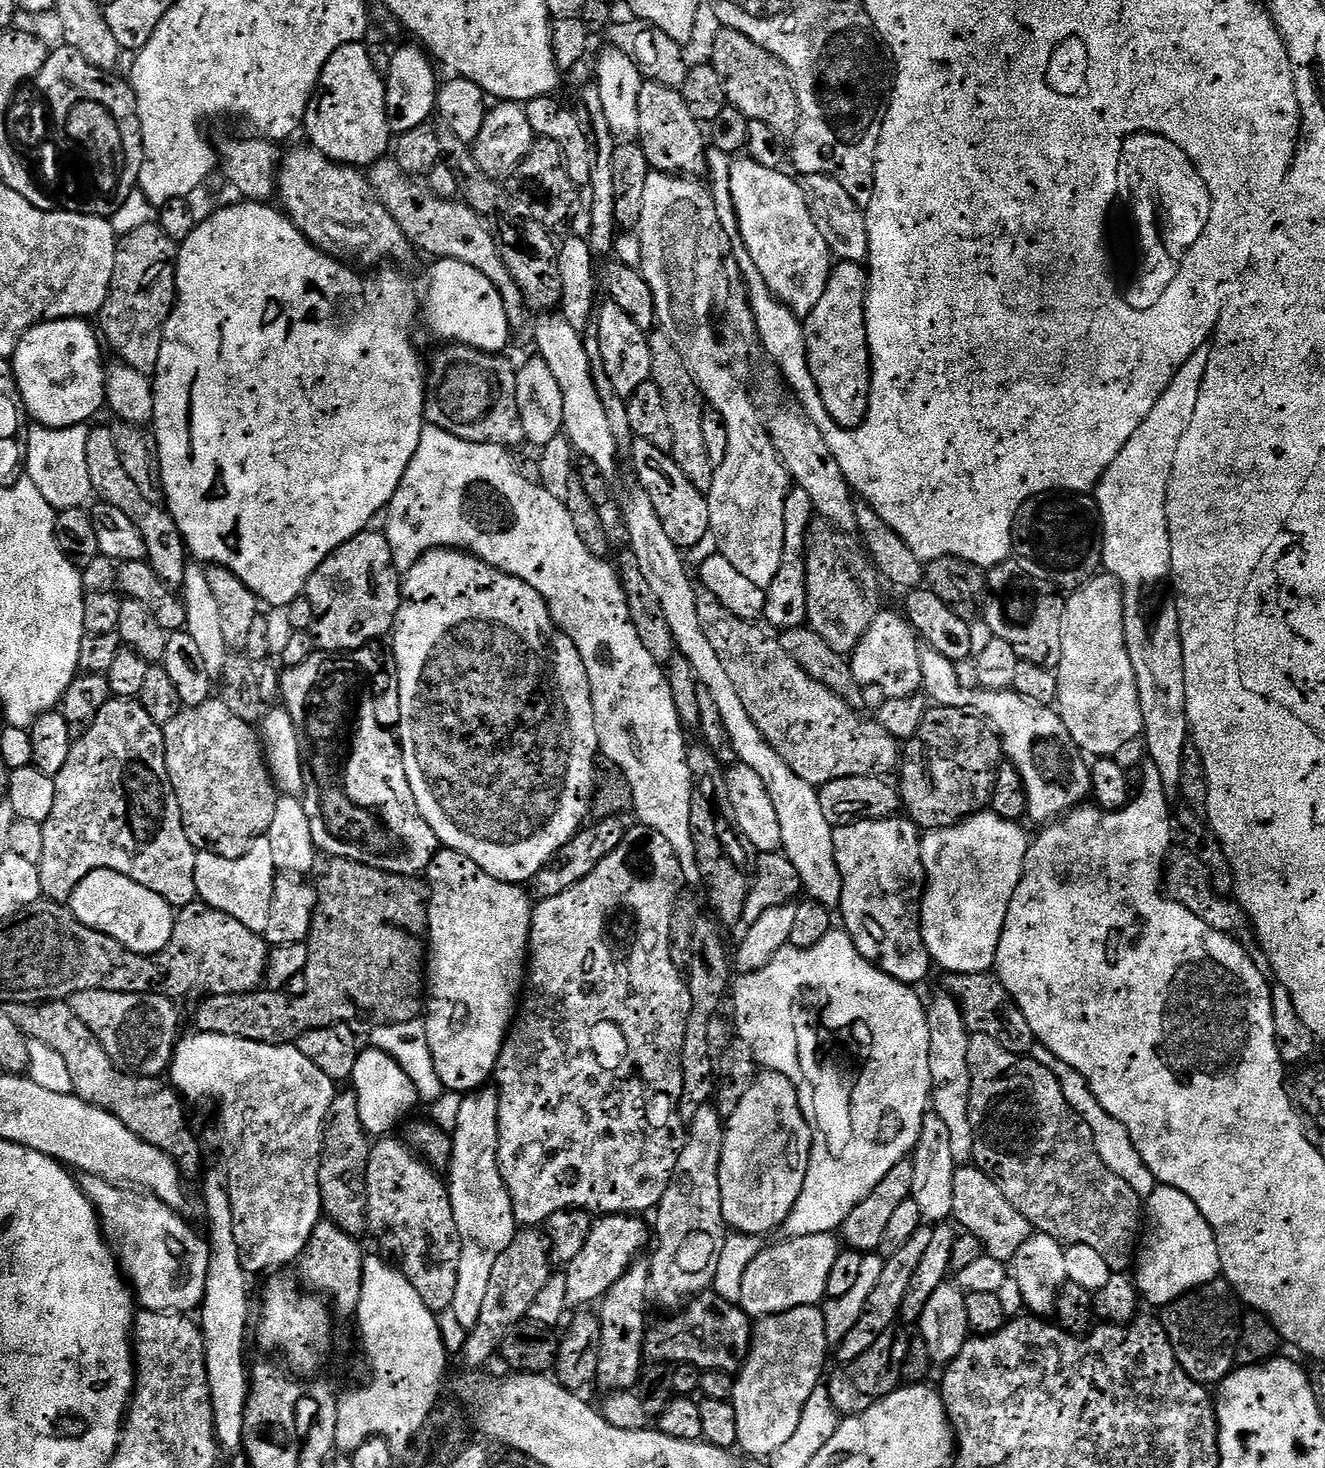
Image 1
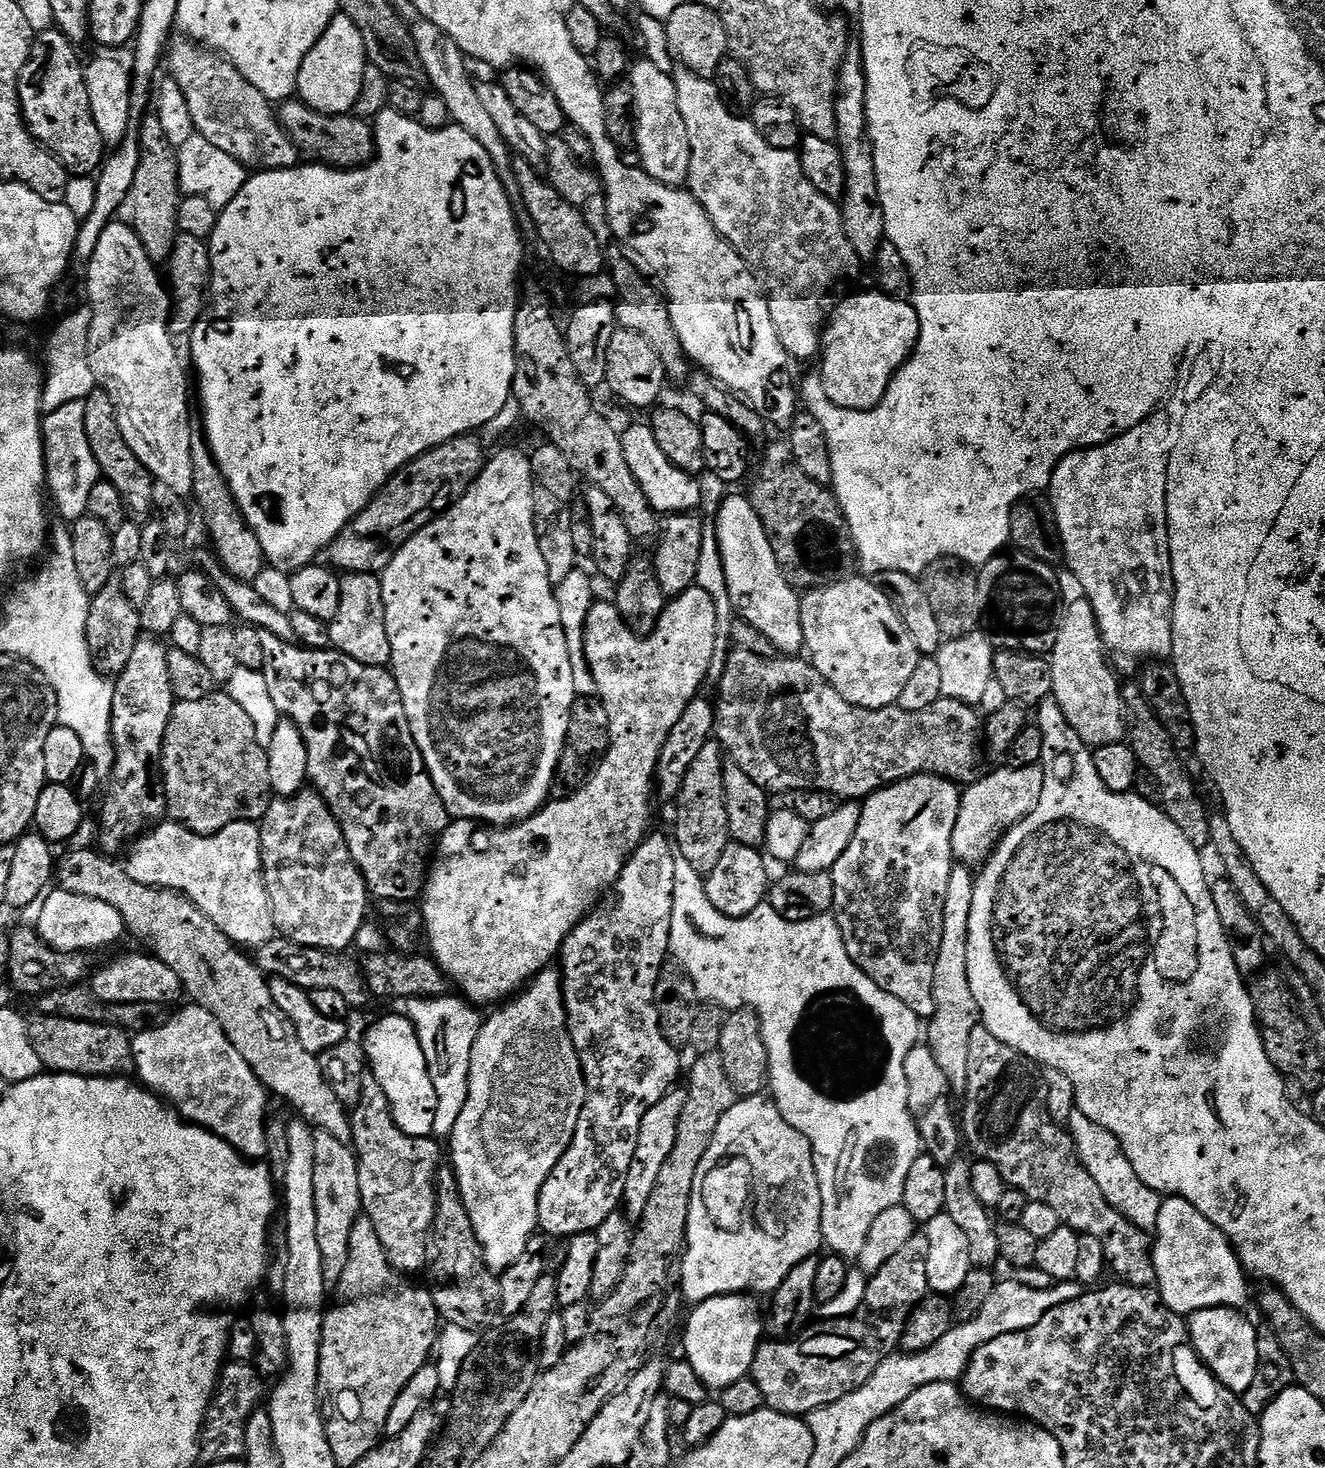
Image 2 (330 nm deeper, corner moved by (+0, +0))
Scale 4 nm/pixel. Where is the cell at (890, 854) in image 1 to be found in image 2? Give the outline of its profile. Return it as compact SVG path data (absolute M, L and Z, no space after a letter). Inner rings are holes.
M935 774L910 776L907 780L900 780L886 788L879 788L877 792L873 792L863 801L861 817L858 819L854 836L850 840L849 846L846 847L845 853L842 854L831 870L832 881L834 882L832 912L835 913L834 919L836 925L840 928L850 958L875 984L882 986L882 990L886 990L886 994L894 994L894 998L906 1002L906 1006L910 1006L910 1010L914 1010L914 1014L921 1018L931 1018L936 1009L934 970L936 969L938 950L942 946L942 922L944 921L944 907L946 906L946 890L950 886L950 874L954 867L952 855L954 822L958 822L961 795L961 789L957 785Z

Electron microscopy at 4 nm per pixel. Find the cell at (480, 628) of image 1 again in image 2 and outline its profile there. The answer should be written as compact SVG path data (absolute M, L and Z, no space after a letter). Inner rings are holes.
M500 452L489 459L480 471L479 478L466 490L458 503L437 516L418 534L414 534L399 548L386 570L380 576L382 602L386 610L386 634L390 638L392 662L390 671L396 677L402 694L402 706L410 722L416 748L424 756L430 778L446 806L449 817L465 822L483 822L488 826L517 824L534 815L550 799L556 767L560 764L562 750L570 730L570 714L576 701L574 670L570 670L570 650L562 630L562 617L556 601L557 589L550 582L545 559L539 549L540 536L536 532L536 496L532 462L520 452Z

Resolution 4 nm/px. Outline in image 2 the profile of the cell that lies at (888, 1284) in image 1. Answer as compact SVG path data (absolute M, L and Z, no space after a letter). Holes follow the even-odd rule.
M922 1234L910 1238L905 1242L882 1266L882 1270L871 1273L866 1286L864 1304L858 1306L853 1316L843 1316L837 1320L824 1320L820 1324L813 1323L795 1338L777 1340L768 1338L761 1343L754 1354L751 1377L758 1382L758 1390L762 1390L765 1405L776 1412L787 1416L807 1417L808 1413L826 1406L830 1402L838 1402L838 1398L846 1398L854 1390L858 1390L878 1370L878 1366L887 1356L893 1355L900 1348L900 1339L904 1333L908 1319L912 1316L912 1309L917 1308L929 1295L928 1279L926 1278L926 1257L930 1255L930 1242Z

